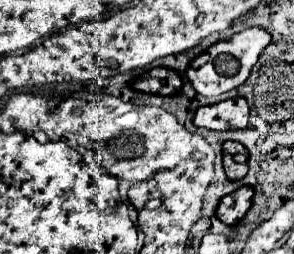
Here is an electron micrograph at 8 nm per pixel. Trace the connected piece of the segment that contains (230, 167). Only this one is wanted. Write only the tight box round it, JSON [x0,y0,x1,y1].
[223,142,247,180]

